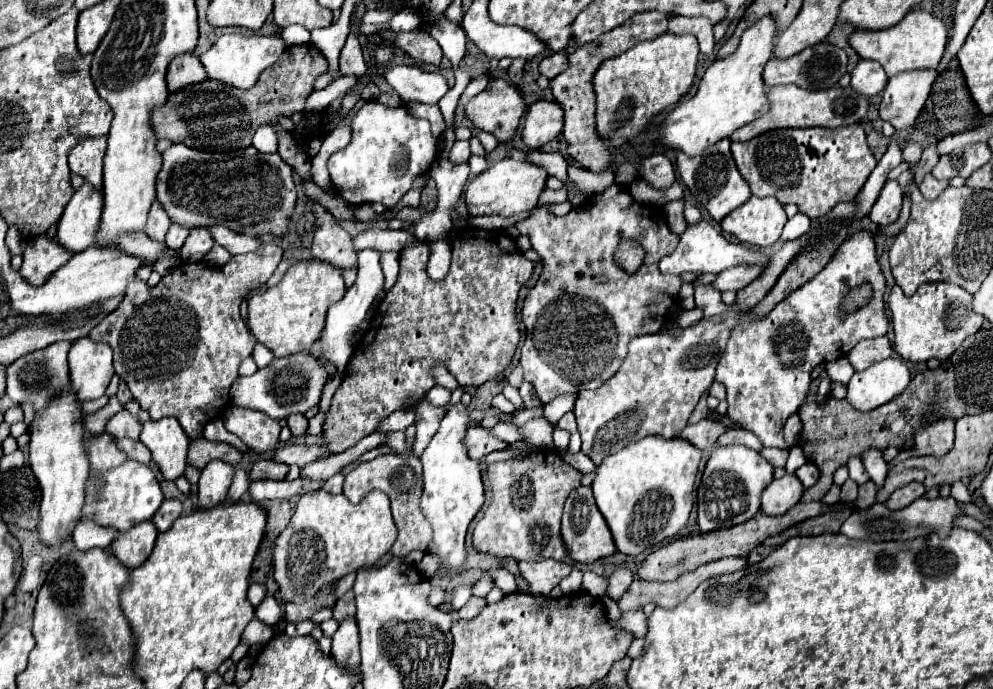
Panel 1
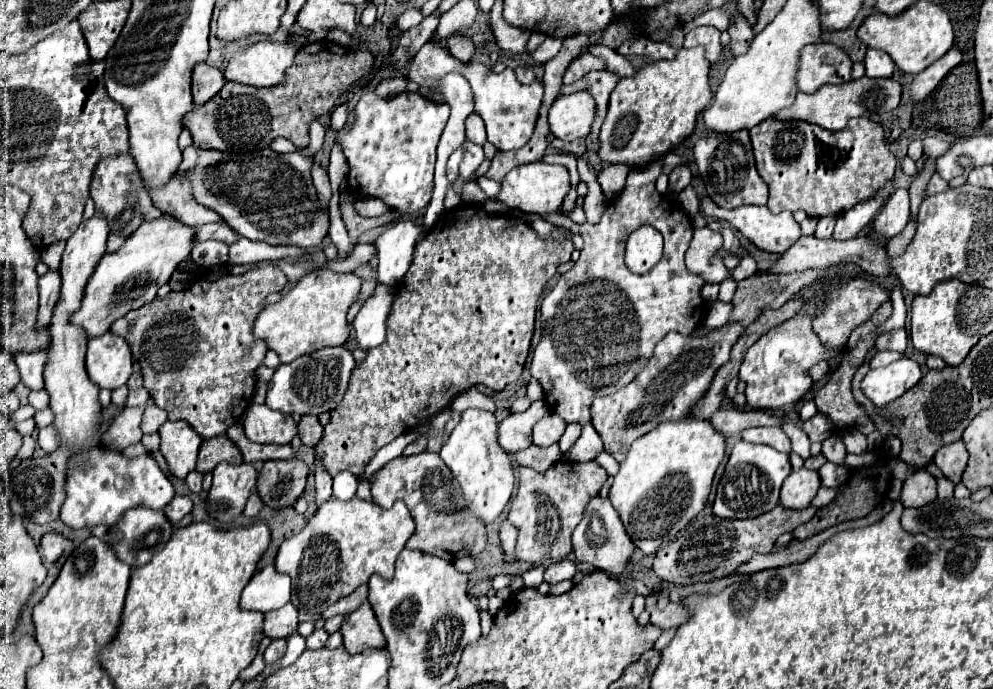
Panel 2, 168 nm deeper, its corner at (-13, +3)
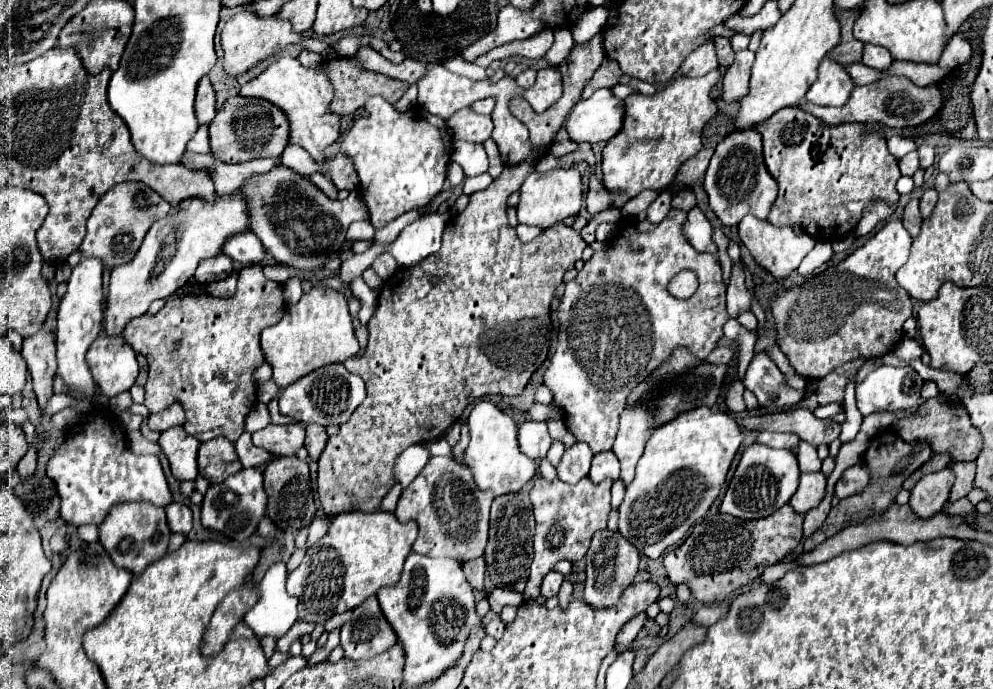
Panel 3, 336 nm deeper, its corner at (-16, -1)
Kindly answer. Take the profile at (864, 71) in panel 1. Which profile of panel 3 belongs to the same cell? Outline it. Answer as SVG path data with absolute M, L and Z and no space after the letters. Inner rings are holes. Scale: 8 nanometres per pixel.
M866 44L864 46L864 58L862 64L874 68L874 70L888 70L892 66L892 56L886 48L882 46L874 46L874 44Z

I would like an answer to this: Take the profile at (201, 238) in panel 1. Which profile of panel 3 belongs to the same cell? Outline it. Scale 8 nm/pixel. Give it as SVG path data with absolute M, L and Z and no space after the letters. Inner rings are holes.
M218 254L218 256L206 258L198 264L194 280L200 282L200 284L208 284L208 282L214 282L214 280L226 278L232 270L234 270L232 258L228 258L226 254Z

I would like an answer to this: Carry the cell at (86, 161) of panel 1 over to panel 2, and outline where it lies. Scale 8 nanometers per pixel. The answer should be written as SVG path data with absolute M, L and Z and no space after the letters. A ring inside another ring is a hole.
M111 156L97 164L91 182L91 198L95 202L95 212L101 212L109 220L111 234L123 238L131 236L145 220L161 216L161 210L153 206L145 184L141 184L141 174L137 172L131 156Z

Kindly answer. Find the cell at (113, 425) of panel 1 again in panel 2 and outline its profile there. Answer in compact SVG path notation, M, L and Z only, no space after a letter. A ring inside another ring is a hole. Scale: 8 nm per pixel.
M149 406L145 410L145 416L143 416L143 424L141 424L141 430L143 434L153 434L159 430L161 424L167 422L167 412L157 408L157 406Z

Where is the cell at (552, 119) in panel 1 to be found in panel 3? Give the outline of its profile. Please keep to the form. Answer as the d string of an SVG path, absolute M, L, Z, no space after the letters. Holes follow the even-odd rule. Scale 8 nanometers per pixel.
M608 88L596 90L588 100L576 102L566 120L566 132L572 142L606 142L618 130L624 118L624 102L614 98Z

